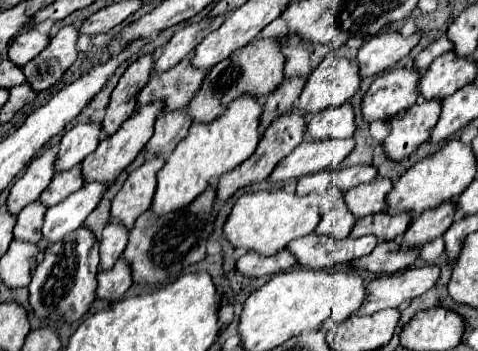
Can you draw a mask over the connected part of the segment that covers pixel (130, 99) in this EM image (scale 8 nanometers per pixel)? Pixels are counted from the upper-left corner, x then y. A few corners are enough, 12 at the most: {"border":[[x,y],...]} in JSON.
{"border":[[142,55],[124,71],[102,129],[112,135],[136,111],[136,97],[154,69]]}

